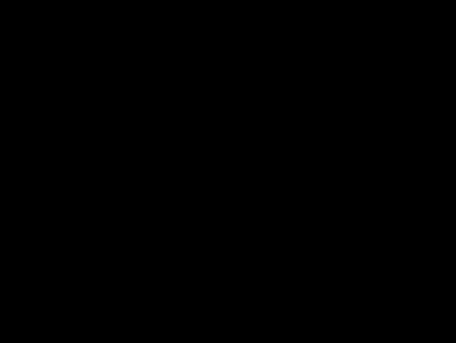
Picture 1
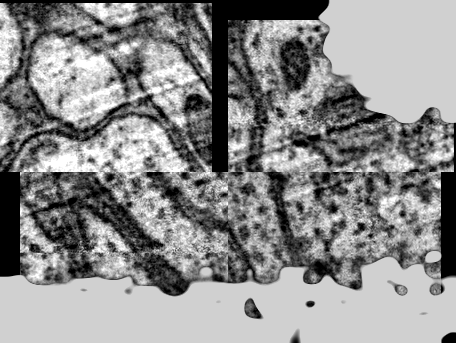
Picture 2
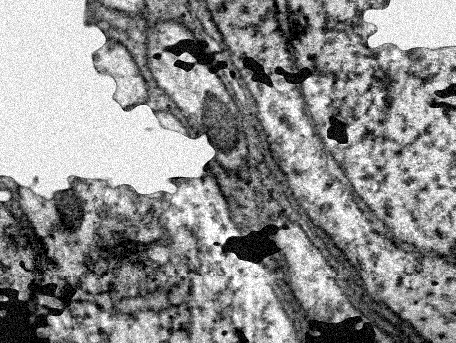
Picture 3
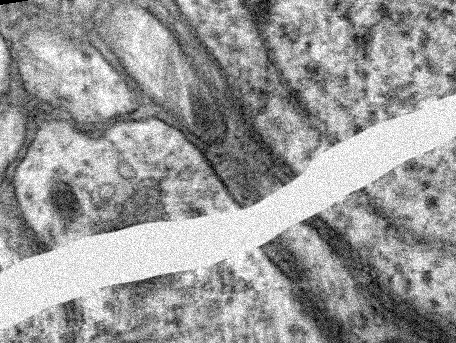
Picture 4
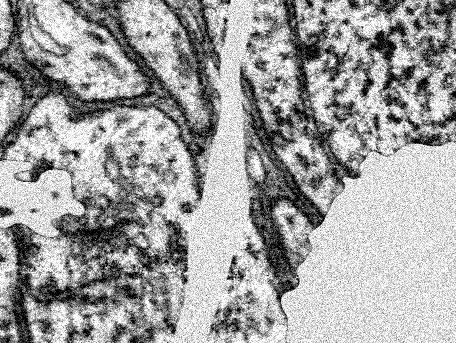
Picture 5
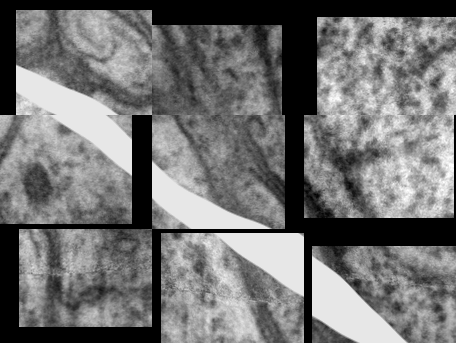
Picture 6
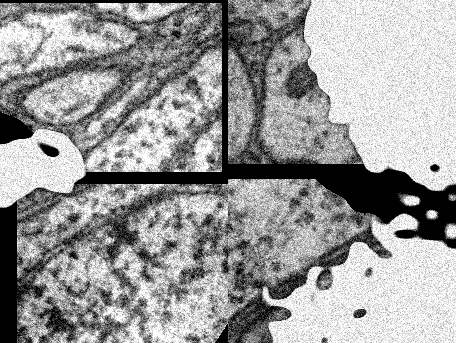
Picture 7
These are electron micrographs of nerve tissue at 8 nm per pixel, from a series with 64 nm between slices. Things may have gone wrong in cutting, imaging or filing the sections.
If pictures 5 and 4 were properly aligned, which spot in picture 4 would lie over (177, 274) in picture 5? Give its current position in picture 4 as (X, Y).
(223, 298)

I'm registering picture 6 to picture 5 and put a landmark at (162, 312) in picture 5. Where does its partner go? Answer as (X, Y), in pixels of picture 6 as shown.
(181, 329)

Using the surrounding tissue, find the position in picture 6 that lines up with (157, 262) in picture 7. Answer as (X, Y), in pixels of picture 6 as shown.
(395, 152)

